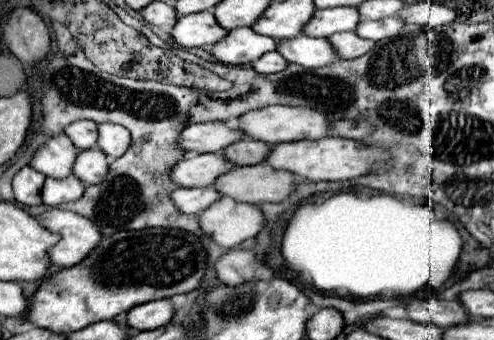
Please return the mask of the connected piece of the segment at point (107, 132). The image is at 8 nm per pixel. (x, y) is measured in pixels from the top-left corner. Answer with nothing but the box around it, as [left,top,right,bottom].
[97,124,131,160]

